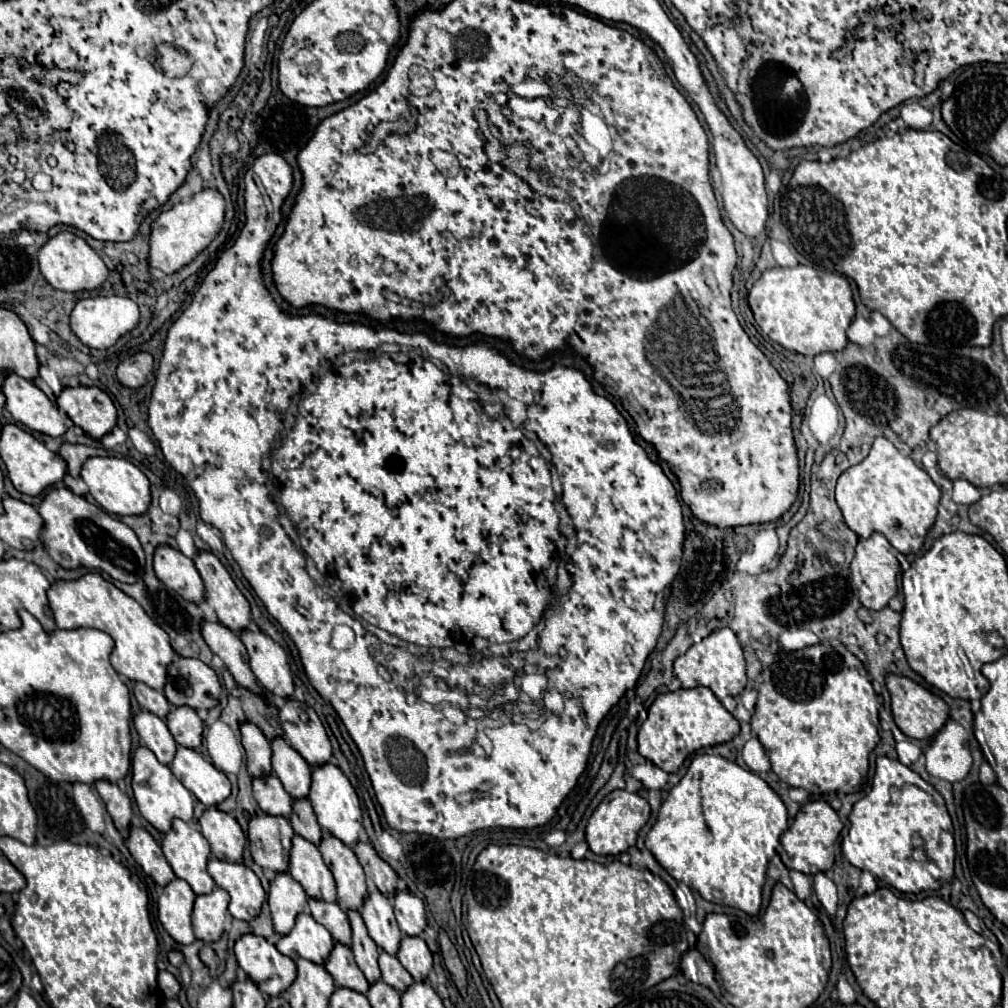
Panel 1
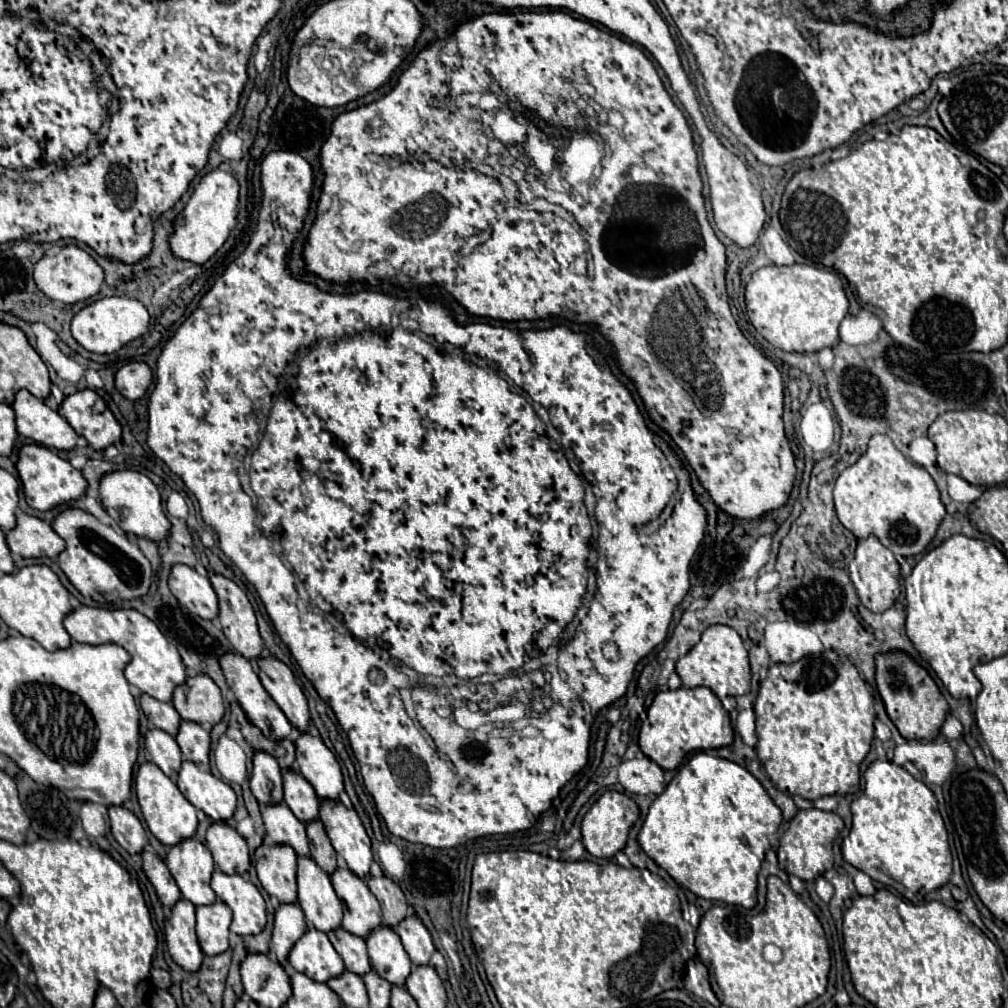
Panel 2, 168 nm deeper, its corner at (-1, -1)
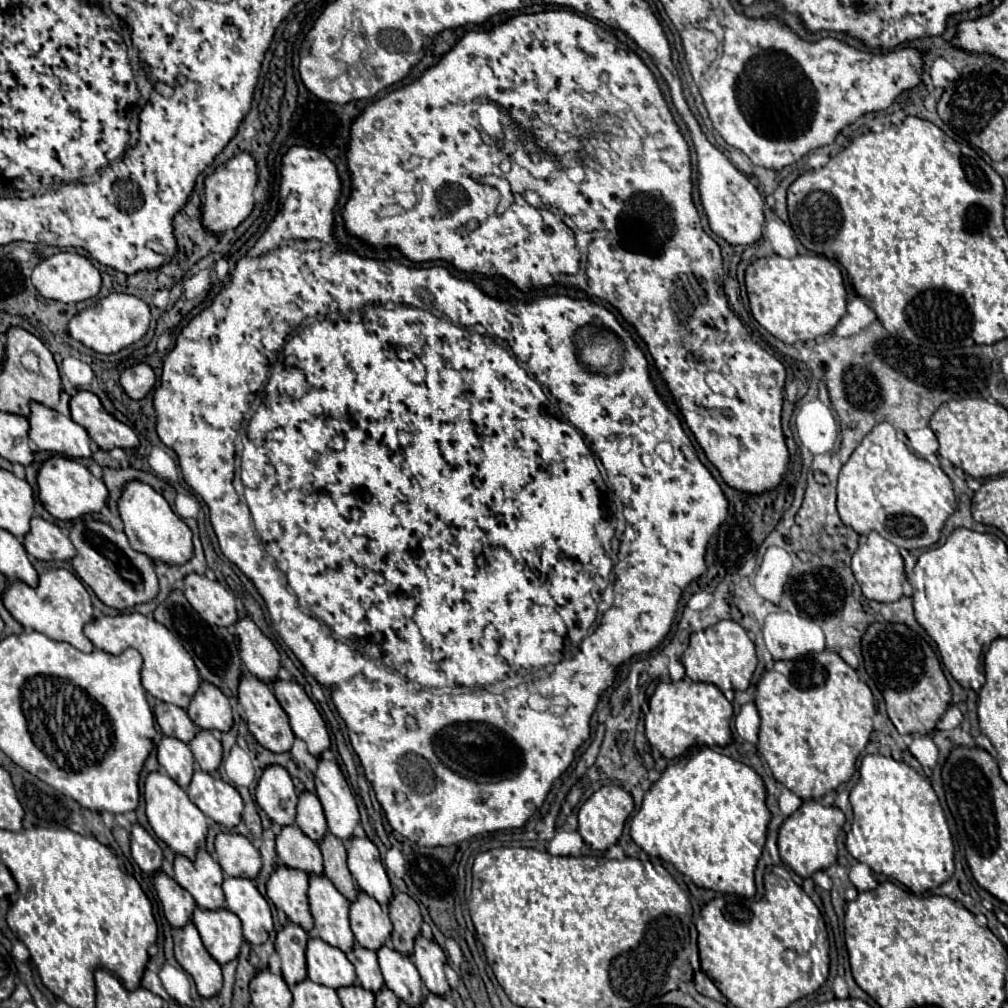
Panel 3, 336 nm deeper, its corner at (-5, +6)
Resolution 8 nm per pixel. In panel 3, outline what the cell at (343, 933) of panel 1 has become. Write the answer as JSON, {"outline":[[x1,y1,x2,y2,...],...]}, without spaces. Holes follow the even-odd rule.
{"outline":[[354,947,354,951,350,951,348,959,356,967,360,987,364,987,366,991,372,991,372,993,378,993,384,987,384,977,380,973,378,957,374,951,366,951,364,947]]}

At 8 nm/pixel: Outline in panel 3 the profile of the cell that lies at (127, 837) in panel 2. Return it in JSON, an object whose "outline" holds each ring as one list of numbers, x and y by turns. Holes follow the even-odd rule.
{"outline":[[138,823,132,829,132,857,138,863,138,867,148,875,162,869,164,855,160,851,158,843]]}

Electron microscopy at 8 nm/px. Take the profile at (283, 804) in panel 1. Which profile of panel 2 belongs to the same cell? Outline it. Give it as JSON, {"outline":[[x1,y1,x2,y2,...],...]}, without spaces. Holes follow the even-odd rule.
{"outline":[[286,802,262,806,262,818,264,818,266,834,272,842,292,846,296,850,296,854,310,856,306,828,294,816,294,812,286,806]]}

